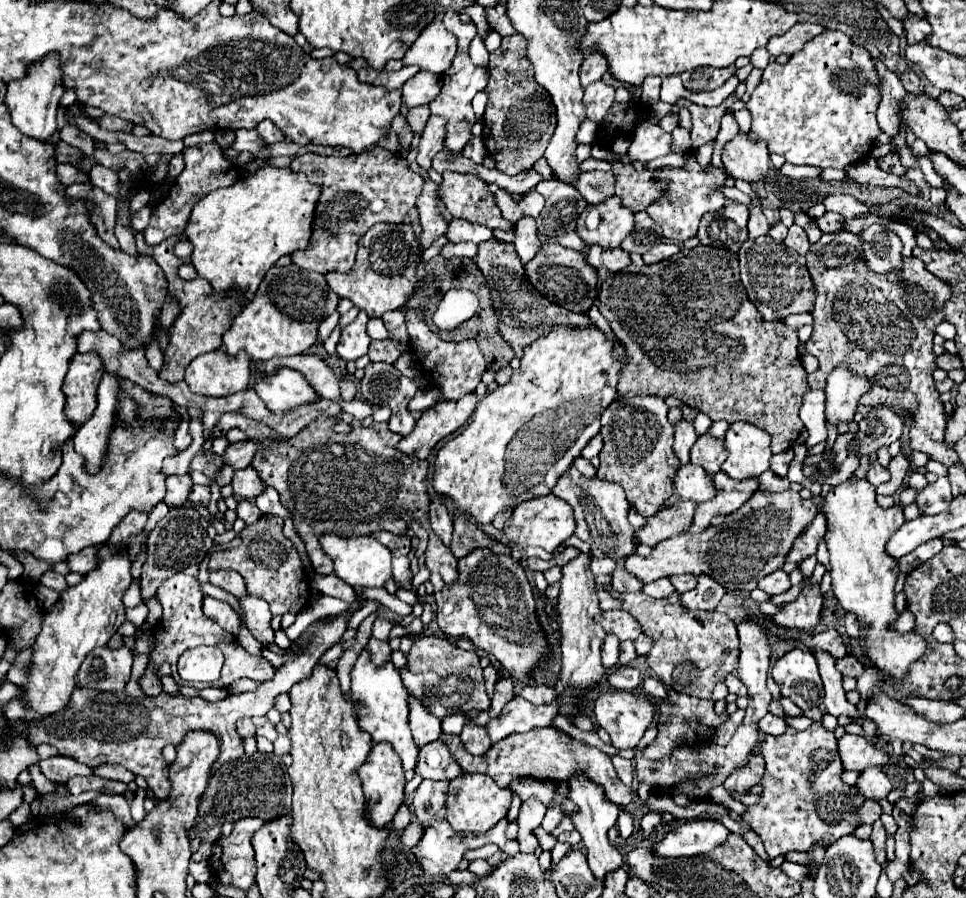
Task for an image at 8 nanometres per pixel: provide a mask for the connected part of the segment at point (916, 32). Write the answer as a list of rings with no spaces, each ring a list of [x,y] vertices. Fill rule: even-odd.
[[[910,16],[910,18],[904,20],[902,24],[904,24],[906,32],[908,32],[908,36],[906,36],[908,44],[924,42],[924,40],[930,36],[930,30],[932,30],[930,22],[928,22],[928,20],[922,20],[922,18],[918,18],[918,16]]]

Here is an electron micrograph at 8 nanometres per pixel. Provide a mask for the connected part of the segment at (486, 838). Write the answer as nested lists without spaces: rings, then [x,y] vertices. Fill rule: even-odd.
[[[436,820],[436,822],[432,822],[432,824],[424,830],[424,836],[422,836],[422,840],[418,842],[418,846],[412,850],[412,856],[420,862],[422,870],[424,870],[426,874],[430,874],[430,876],[446,876],[446,874],[450,874],[452,870],[458,868],[458,864],[462,861],[466,851],[480,848],[480,846],[484,846],[484,844],[492,844],[492,842],[498,845],[499,849],[506,855],[514,856],[520,851],[519,844],[516,839],[510,840],[504,836],[506,826],[508,826],[508,822],[504,820],[504,822],[498,822],[498,826],[494,826],[494,828],[492,828],[490,832],[486,832],[486,834],[469,834],[466,837],[458,834],[458,832],[454,832],[446,820]]]

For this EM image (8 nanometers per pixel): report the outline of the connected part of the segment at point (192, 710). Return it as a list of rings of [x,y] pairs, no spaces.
[[[352,608],[352,610],[346,610],[342,614],[336,614],[336,616],[328,616],[324,624],[318,624],[314,632],[310,632],[304,640],[296,640],[296,642],[290,642],[290,646],[284,650],[290,658],[280,666],[280,670],[276,670],[276,676],[270,680],[270,682],[264,682],[260,684],[254,692],[242,692],[242,694],[232,694],[224,700],[218,700],[218,702],[206,702],[202,698],[186,698],[182,694],[160,694],[160,696],[146,696],[142,694],[142,688],[138,688],[138,682],[136,680],[130,680],[128,686],[124,688],[124,692],[100,692],[100,690],[88,690],[88,688],[82,688],[82,690],[74,690],[72,698],[70,698],[70,704],[66,706],[66,710],[54,714],[54,716],[48,716],[46,722],[34,722],[34,726],[30,726],[30,742],[34,746],[38,744],[52,744],[58,748],[58,754],[60,756],[66,756],[66,758],[72,758],[80,764],[86,764],[90,768],[94,766],[100,766],[104,762],[112,762],[112,764],[122,764],[124,768],[128,768],[130,772],[134,772],[136,776],[142,776],[150,790],[156,794],[158,800],[164,800],[170,792],[170,780],[168,780],[168,764],[164,762],[162,758],[162,748],[166,744],[174,744],[178,746],[184,738],[186,732],[190,730],[208,730],[212,734],[216,734],[220,738],[220,744],[222,744],[222,752],[220,752],[220,758],[218,758],[218,764],[214,766],[220,768],[222,764],[226,762],[232,762],[236,758],[240,758],[244,754],[244,746],[242,746],[242,736],[236,732],[236,722],[244,716],[266,716],[272,708],[274,708],[274,700],[276,696],[280,694],[286,694],[294,684],[302,682],[304,678],[308,678],[312,674],[312,668],[318,664],[318,660],[322,658],[322,654],[334,646],[336,642],[340,642],[342,634],[346,632],[346,624],[350,620],[350,616],[356,612],[358,608]]]

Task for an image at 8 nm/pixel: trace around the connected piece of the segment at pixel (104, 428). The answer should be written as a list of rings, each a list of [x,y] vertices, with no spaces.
[[[104,374],[98,386],[98,406],[92,418],[74,434],[74,448],[86,458],[86,470],[98,472],[108,448],[108,438],[116,420],[116,394],[120,390],[114,374]]]

